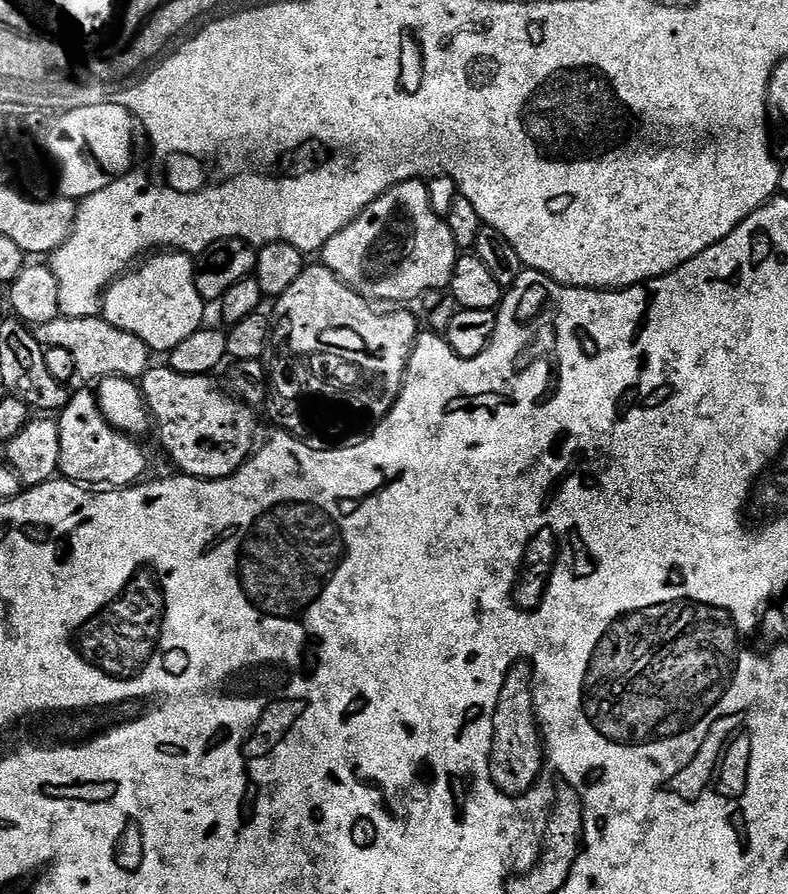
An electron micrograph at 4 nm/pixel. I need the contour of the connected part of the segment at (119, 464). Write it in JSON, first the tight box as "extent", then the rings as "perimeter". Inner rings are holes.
{"extent":[58,387,149,490],"perimeter":[[[80,387],[84,388],[73,391],[58,412],[62,438],[59,475],[81,486],[107,486],[112,490],[141,483],[149,475],[148,456],[140,445],[141,441],[120,431],[113,421],[111,424],[104,417],[105,409],[96,401],[91,387]]]}

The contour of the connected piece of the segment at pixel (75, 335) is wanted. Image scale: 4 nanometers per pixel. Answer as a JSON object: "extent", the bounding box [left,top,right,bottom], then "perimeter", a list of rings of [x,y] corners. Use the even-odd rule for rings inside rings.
{"extent":[34,315,150,382],"perimeter":[[[59,315],[50,322],[35,325],[34,333],[44,349],[62,348],[69,351],[74,358],[76,376],[84,382],[99,382],[106,376],[125,376],[127,380],[136,382],[150,367],[150,349],[146,342],[142,342],[142,338],[134,338],[134,334],[126,334],[126,330],[118,330],[118,326],[110,326],[103,315],[86,318]]]}

